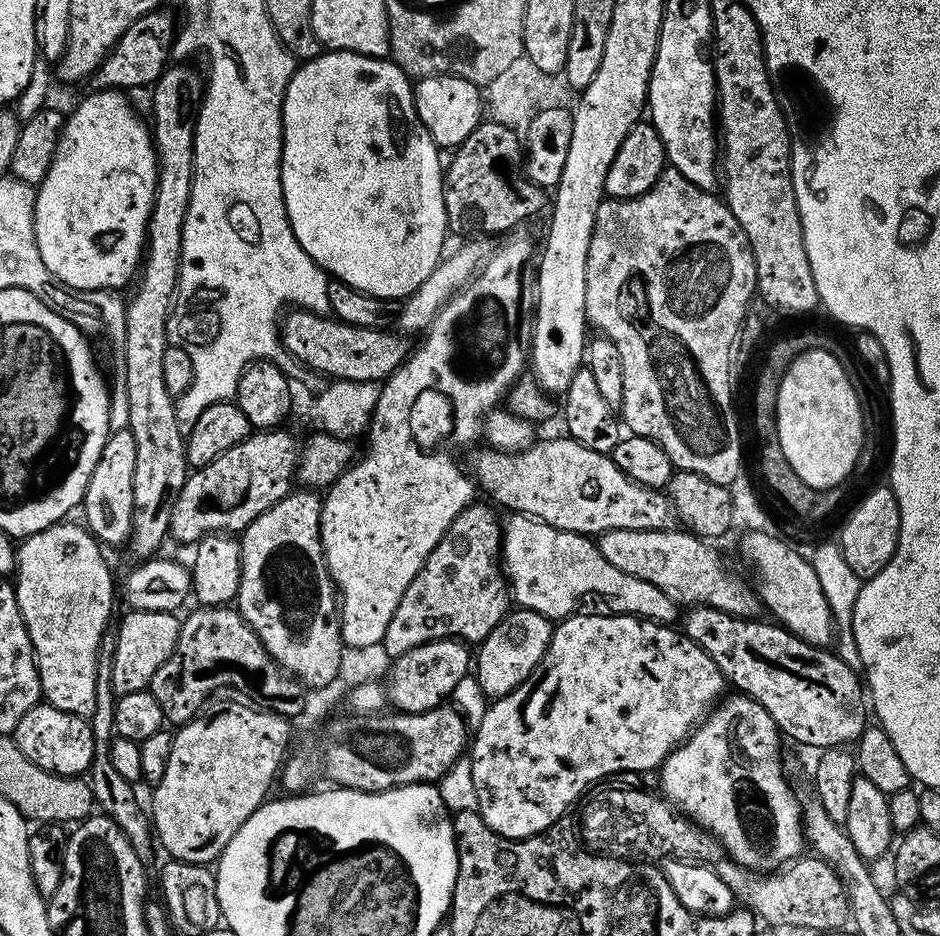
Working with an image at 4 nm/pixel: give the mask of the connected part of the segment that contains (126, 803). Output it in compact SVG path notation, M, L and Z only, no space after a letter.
M110 626L102 634L102 642L98 650L98 658L96 659L96 709L94 714L90 717L92 726L92 733L96 739L96 753L92 759L92 766L90 769L90 783L92 785L92 798L98 805L99 811L103 815L110 817L111 820L118 825L122 830L122 834L126 834L126 838L130 842L130 846L135 852L140 855L141 860L148 862L151 861L152 844L154 848L154 840L150 835L150 820L146 815L145 809L137 804L134 800L134 790L132 784L126 778L122 778L122 774L118 774L113 763L110 762L110 754L108 753L108 746L112 743L114 735L114 706L116 705L117 695L112 691L112 671L114 670L114 646L116 645L116 628Z

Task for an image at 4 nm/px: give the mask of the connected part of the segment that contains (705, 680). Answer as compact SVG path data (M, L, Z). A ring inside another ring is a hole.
M573 614L564 617L552 629L552 640L548 643L546 654L538 666L510 694L493 699L489 703L482 722L474 730L474 739L470 744L470 759L474 774L474 790L478 794L476 808L480 817L498 835L511 840L525 840L528 836L547 833L552 824L584 791L588 784L600 780L603 776L634 772L643 774L659 769L664 759L688 739L693 728L703 721L706 713L725 695L726 681L718 666L704 652L699 644L694 643L683 631L664 623L641 620L639 616L602 616L599 614Z

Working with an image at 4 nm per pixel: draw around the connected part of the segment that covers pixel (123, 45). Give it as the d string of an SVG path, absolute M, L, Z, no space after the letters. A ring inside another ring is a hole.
M165 10L147 12L138 22L134 22L122 34L122 38L112 48L110 54L94 72L90 82L95 89L115 88L129 90L128 88L144 88L156 83L156 79L164 73L170 60L170 53L174 43L174 24L172 16Z

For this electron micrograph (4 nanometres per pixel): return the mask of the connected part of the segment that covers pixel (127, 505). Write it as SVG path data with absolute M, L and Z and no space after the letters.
M128 429L111 433L102 446L102 458L98 458L98 466L94 466L94 474L90 474L90 482L86 486L82 513L83 523L101 545L127 545L132 535L132 515L134 514L134 458L138 458L138 450L134 446L134 434Z

